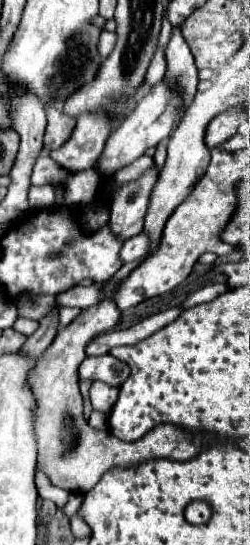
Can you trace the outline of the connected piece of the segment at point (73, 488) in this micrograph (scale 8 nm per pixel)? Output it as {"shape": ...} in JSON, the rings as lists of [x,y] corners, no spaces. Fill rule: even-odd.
{"shape":[[[107,297],[103,299],[99,305],[81,309],[79,317],[73,319],[67,327],[59,329],[57,337],[53,339],[51,347],[37,359],[35,363],[35,371],[31,371],[31,375],[27,377],[31,393],[35,393],[37,397],[37,407],[35,407],[35,439],[37,439],[37,469],[43,471],[47,475],[47,479],[51,481],[51,485],[61,487],[69,493],[87,493],[91,491],[91,487],[95,487],[95,483],[99,483],[99,479],[111,471],[111,469],[127,469],[127,467],[137,467],[143,461],[151,461],[151,459],[171,459],[171,461],[187,461],[191,457],[195,457],[201,451],[201,445],[209,443],[211,439],[207,439],[207,435],[203,437],[193,437],[191,433],[185,433],[183,429],[175,427],[175,425],[159,425],[153,431],[149,431],[143,439],[135,441],[135,443],[125,443],[121,439],[115,439],[115,435],[111,435],[109,431],[97,431],[93,429],[85,417],[83,417],[83,399],[79,393],[79,379],[77,379],[77,369],[81,365],[81,361],[85,359],[85,347],[87,343],[97,335],[97,333],[105,333],[109,331],[115,323],[119,321],[119,309],[115,307],[115,303]],[[67,417],[73,419],[71,425],[67,425]]]}

